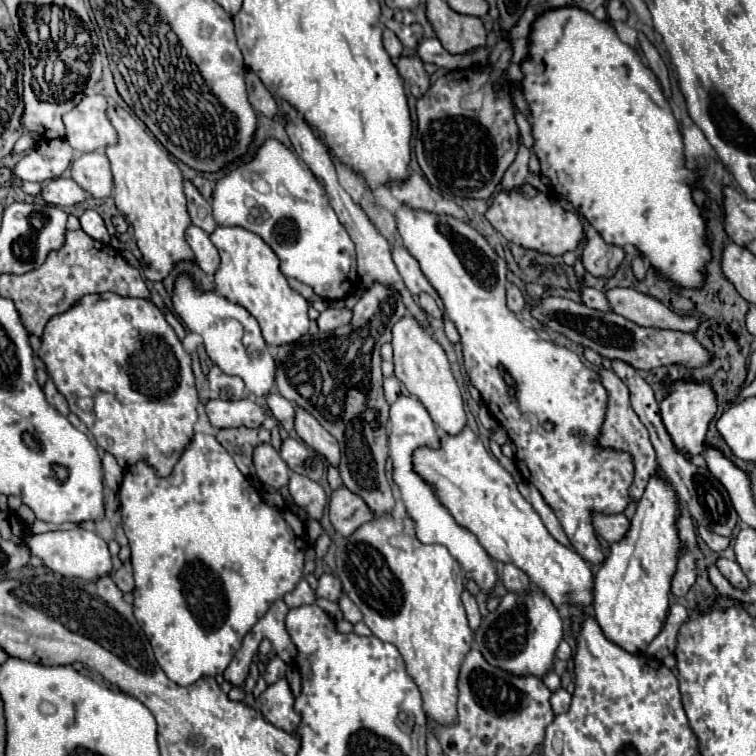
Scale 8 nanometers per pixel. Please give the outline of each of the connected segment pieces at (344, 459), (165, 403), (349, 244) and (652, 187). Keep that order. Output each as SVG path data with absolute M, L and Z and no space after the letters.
M374 282L364 288L354 306L352 332L336 328L332 332L304 334L296 342L278 346L276 388L290 402L308 410L340 444L340 476L344 486L362 496L370 510L380 516L394 508L394 492L386 478L388 458L388 410L382 388L380 346L392 340L392 326L408 310L396 290Z
M114 292L80 298L76 306L46 324L40 356L56 388L68 400L70 412L88 426L104 452L110 452L122 468L148 462L160 478L172 474L172 466L176 466L180 454L184 454L184 446L192 442L194 424L198 420L198 392L188 352L182 348L172 326L164 320L164 314L150 300L122 298Z
M266 138L248 164L226 172L212 194L214 220L258 234L280 258L280 270L314 288L324 300L346 298L356 286L354 242L332 210L324 186L280 140Z
M560 8L560 10L550 10L546 14L542 14L532 28L532 36L530 36L530 56L528 60L524 60L522 64L522 72L524 72L524 80L522 80L522 88L524 88L524 96L528 100L530 106L530 124L532 124L532 134L536 138L536 146L534 152L540 160L542 166L542 174L546 174L552 182L552 194L556 196L564 196L566 200L570 200L592 224L592 228L608 242L608 244L616 244L616 246L626 246L626 244L634 244L642 254L646 254L652 262L652 266L660 272L662 278L670 278L680 286L700 286L704 282L704 264L710 260L710 248L704 242L704 220L700 216L700 208L694 204L692 200L692 182L696 180L694 172L688 172L684 166L684 144L682 144L682 134L678 130L678 124L672 116L670 104L664 98L656 76L642 66L640 56L636 54L634 48L626 46L624 42L620 42L620 38L616 36L614 28L608 22L598 22L596 18L592 18L590 14L582 12L580 8Z

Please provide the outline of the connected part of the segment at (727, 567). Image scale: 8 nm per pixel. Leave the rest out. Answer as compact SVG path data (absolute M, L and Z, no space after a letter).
M720 558L720 560L716 562L716 566L718 566L718 570L722 572L722 576L724 576L734 588L748 588L748 578L746 578L744 572L740 570L738 562Z

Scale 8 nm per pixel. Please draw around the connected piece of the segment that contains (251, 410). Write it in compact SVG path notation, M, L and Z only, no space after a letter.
M252 398L232 400L210 400L206 404L206 414L212 426L216 428L232 428L232 426L248 426L260 428L266 414L264 408Z

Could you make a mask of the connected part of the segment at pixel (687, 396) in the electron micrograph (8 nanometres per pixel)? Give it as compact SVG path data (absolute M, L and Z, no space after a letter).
M672 382L672 386L668 386L668 394L660 402L660 412L666 430L670 432L676 448L688 454L702 452L702 444L716 410L716 394L712 394L712 386L708 386L708 382Z

